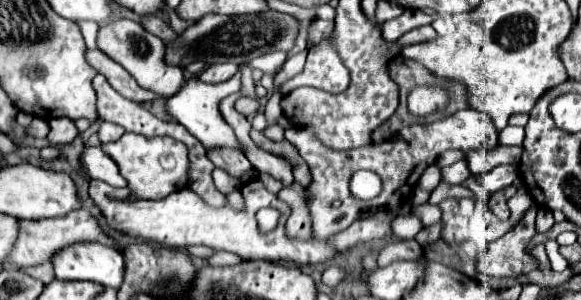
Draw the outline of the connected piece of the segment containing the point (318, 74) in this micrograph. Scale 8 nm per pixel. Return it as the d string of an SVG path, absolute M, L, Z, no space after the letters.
M323 38L315 44L307 54L305 70L285 82L281 87L281 94L287 95L298 88L298 85L311 86L329 93L342 93L349 86L349 70L343 66L339 52L335 50L333 38Z

